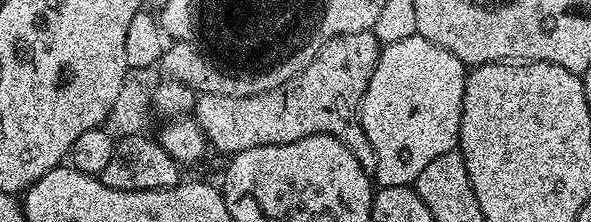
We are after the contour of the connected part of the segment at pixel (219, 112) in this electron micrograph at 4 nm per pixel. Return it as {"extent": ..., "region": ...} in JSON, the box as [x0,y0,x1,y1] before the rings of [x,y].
{"extent":[191,31,382,173],"region":[[[373,31],[343,34],[339,38],[331,38],[318,47],[306,68],[298,67],[296,71],[289,74],[294,74],[294,76],[286,75],[284,77],[286,80],[282,84],[268,86],[262,93],[256,91],[253,97],[227,98],[219,94],[198,95],[197,104],[191,113],[192,119],[196,120],[212,151],[214,148],[217,152],[232,154],[251,150],[255,146],[299,142],[299,138],[308,136],[334,136],[339,142],[343,142],[349,147],[351,154],[355,154],[359,166],[363,166],[365,172],[376,173],[375,150],[371,146],[367,134],[361,129],[359,113],[361,99],[371,82],[371,74],[375,74],[375,66],[381,57],[382,47]]]}

